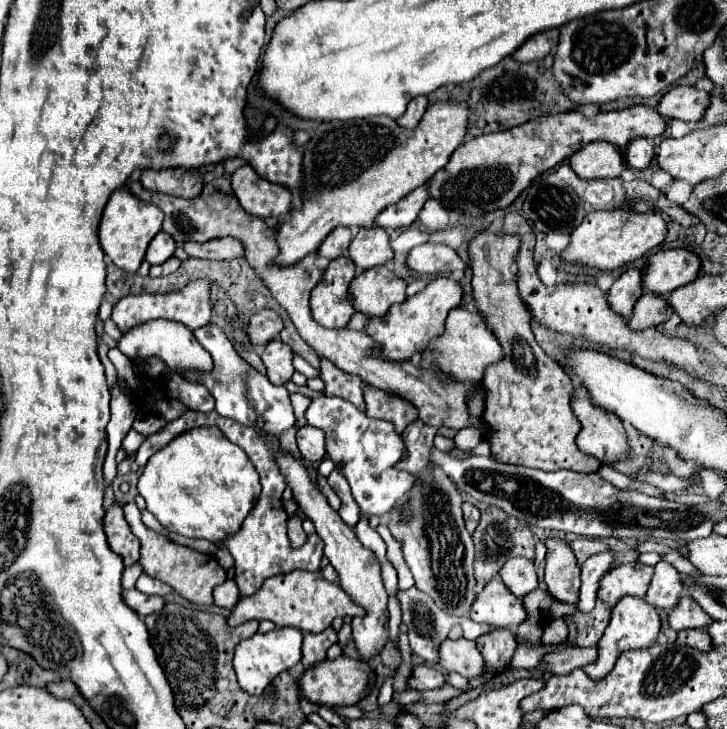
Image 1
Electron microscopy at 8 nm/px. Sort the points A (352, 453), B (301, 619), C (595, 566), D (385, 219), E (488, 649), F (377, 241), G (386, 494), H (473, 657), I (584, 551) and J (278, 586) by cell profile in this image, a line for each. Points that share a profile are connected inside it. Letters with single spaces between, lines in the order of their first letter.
A G
B J
C
D
E
F
H
I

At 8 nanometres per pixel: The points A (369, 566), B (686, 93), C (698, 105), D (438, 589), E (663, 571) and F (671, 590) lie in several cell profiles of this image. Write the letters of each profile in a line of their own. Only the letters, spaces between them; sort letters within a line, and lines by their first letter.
A
B C
D
E F

